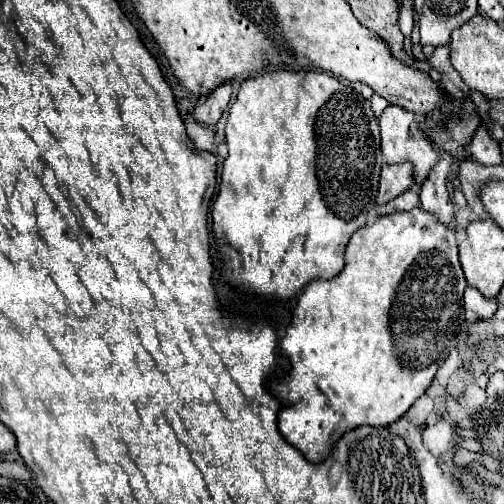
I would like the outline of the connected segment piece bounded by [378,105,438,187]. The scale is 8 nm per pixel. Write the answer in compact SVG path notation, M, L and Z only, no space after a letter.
M388 105L378 119L380 119L380 133L382 133L382 153L384 153L386 161L388 163L410 161L414 165L416 187L420 187L420 181L424 179L424 175L428 175L432 165L438 161L438 155L436 155L432 143L426 139L424 131L420 129L420 125L416 121L416 115L412 111L402 109L402 107Z

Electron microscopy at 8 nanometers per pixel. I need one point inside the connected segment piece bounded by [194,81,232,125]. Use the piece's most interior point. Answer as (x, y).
(209, 113)

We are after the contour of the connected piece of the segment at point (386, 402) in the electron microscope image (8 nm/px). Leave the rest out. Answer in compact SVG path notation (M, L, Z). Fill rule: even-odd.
M418 207L418 209L408 211L406 215L392 213L392 215L378 217L376 223L360 227L358 231L354 231L354 235L350 237L350 243L346 247L346 265L344 265L344 269L328 281L326 279L312 279L304 287L304 291L298 299L298 305L292 313L292 321L286 329L286 335L280 341L282 353L290 359L290 371L284 379L274 381L270 385L270 391L282 403L282 409L278 413L278 429L284 435L284 439L290 445L298 447L306 455L308 461L318 463L318 461L324 461L330 455L332 445L340 439L340 435L344 435L346 429L354 429L354 427L360 427L360 425L390 425L392 421L400 419L414 405L414 401L430 387L440 363L444 363L444 359L456 349L456 345L460 341L460 333L464 329L464 301L462 301L464 289L466 289L466 279L464 279L460 261L458 261L458 245L456 245L454 229L440 223L436 219L436 215L432 215L432 213ZM430 333L434 335L434 341L438 345L430 345Z

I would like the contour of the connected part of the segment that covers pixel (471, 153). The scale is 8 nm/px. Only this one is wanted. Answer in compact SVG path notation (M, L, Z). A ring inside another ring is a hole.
M484 123L476 129L474 139L464 147L464 155L480 165L500 165L500 145L490 137Z

